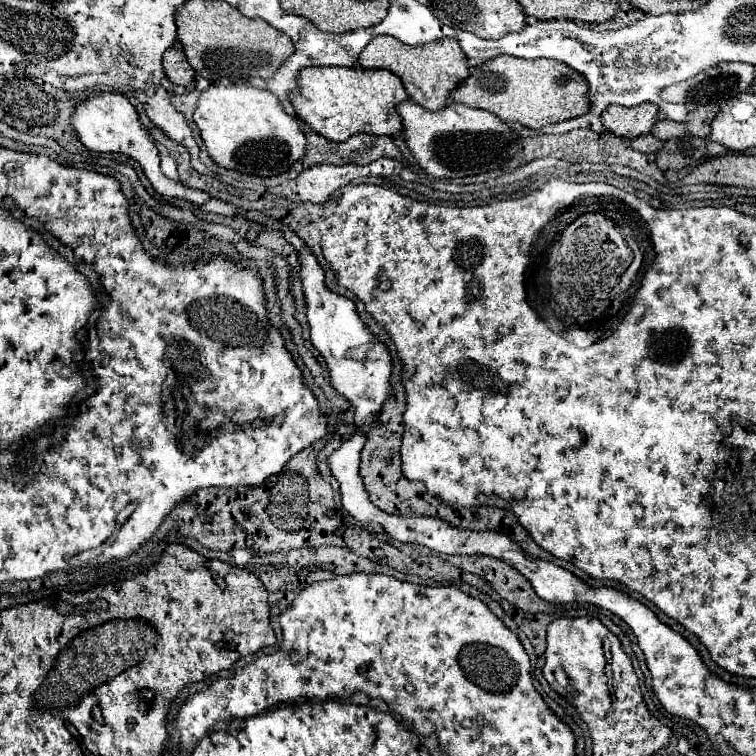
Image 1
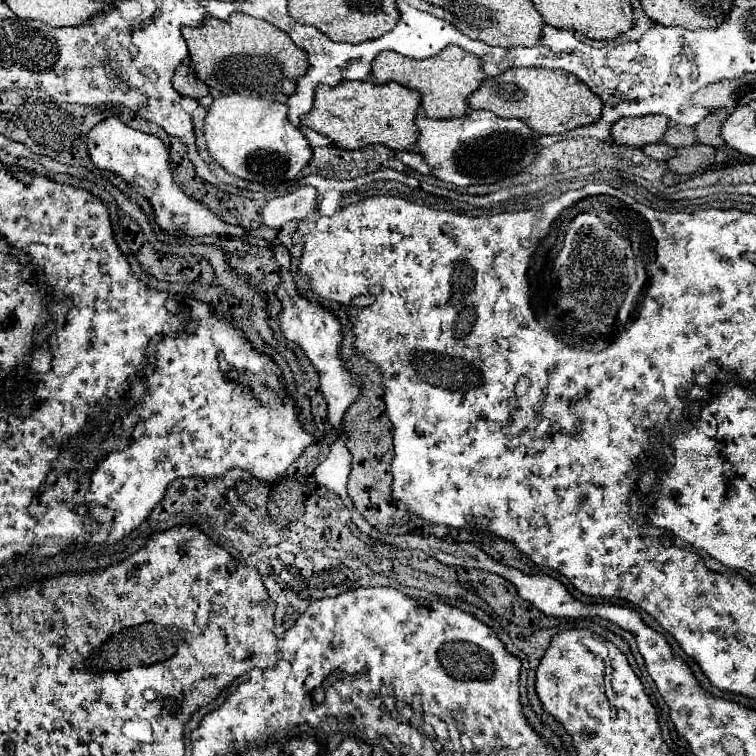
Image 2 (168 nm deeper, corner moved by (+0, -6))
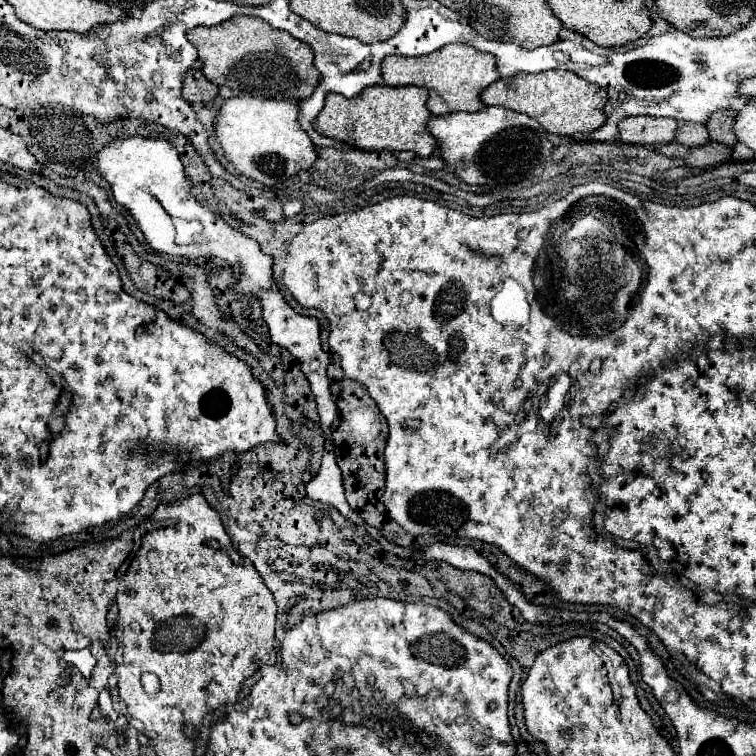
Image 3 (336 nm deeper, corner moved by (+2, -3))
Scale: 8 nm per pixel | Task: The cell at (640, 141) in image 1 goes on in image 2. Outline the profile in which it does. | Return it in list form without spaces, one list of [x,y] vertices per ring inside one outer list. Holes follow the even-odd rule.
[[[653,143],[653,145],[643,147],[643,151],[645,151],[645,155],[649,155],[655,161],[667,161],[677,153],[677,149],[667,143]]]

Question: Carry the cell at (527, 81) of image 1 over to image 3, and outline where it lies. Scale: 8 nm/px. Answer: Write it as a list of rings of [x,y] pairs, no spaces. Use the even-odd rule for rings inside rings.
[[[549,70],[549,72],[537,72],[537,74],[515,74],[511,78],[499,78],[497,82],[493,82],[491,86],[487,86],[481,92],[481,102],[485,106],[503,106],[515,112],[523,112],[531,118],[535,118],[547,132],[551,134],[561,134],[561,136],[571,136],[575,132],[591,132],[597,130],[603,122],[605,122],[605,104],[607,104],[607,92],[601,86],[589,84],[587,80],[579,78],[577,74],[569,72],[569,70]]]

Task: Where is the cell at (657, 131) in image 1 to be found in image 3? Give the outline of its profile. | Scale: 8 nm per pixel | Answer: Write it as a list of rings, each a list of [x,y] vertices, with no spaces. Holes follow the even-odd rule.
[[[679,122],[677,126],[677,136],[675,142],[683,144],[683,146],[701,146],[709,140],[707,128],[705,124],[693,124],[693,122]]]

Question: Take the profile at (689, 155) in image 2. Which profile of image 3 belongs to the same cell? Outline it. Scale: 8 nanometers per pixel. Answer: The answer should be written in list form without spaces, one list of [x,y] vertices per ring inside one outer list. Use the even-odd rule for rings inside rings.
[[[707,142],[703,146],[689,148],[689,154],[685,156],[685,166],[689,168],[711,168],[715,164],[721,164],[729,158],[733,148],[717,144],[717,142]]]

